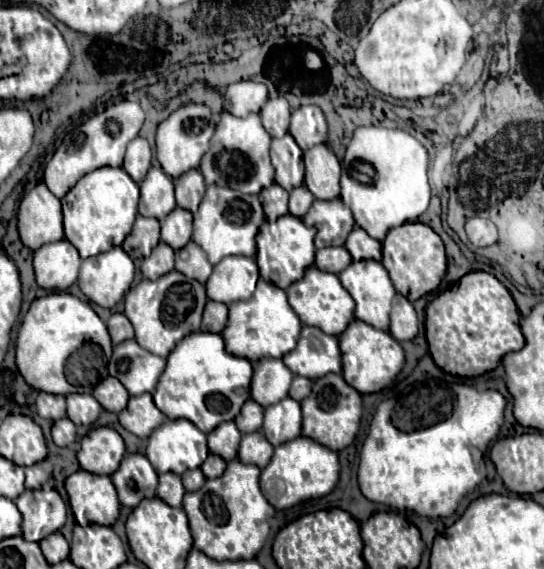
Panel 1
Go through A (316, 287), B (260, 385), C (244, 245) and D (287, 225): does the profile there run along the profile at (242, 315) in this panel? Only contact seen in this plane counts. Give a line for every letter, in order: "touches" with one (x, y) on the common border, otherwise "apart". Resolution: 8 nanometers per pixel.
A: touches (293, 308)
B: touches (267, 358)
C: apart
D: touches (273, 284)

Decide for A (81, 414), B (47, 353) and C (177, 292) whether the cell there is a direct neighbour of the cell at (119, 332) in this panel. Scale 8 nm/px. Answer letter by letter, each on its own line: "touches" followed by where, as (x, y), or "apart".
A: apart
B: touches (107, 330)
C: touches (131, 324)

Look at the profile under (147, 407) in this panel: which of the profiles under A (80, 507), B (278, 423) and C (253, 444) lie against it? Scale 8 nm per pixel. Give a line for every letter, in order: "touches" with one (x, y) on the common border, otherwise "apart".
A: apart
B: apart
C: apart

